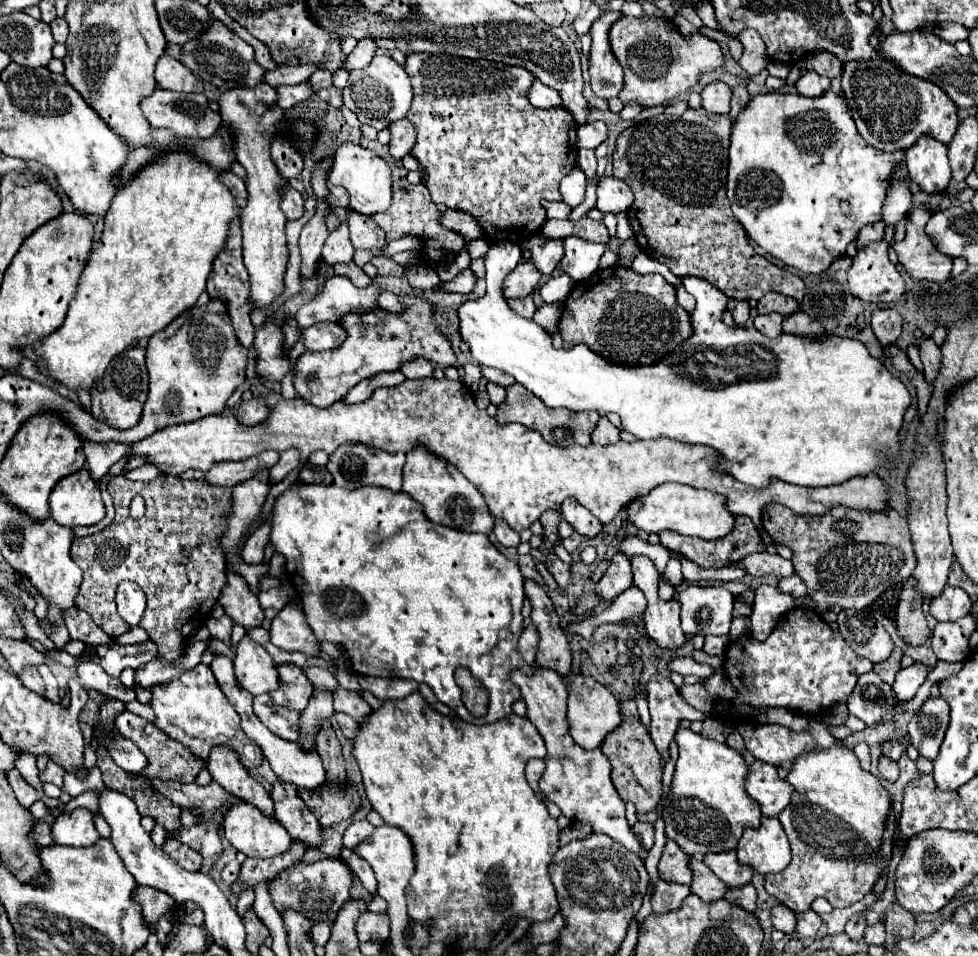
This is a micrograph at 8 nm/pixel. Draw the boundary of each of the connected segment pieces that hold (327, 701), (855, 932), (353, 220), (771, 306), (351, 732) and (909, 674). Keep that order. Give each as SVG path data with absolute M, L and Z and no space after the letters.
M316 690L310 698L308 708L302 712L302 732L300 732L300 746L304 750L312 750L316 742L318 724L334 714L332 708L332 694L326 690Z
M856 912L846 924L846 934L852 940L860 940L864 936L864 930L866 930L866 912Z
M348 210L348 226L350 226L350 242L354 248L370 250L374 254L380 254L386 248L384 232L370 216L362 216L358 212Z
M766 294L760 302L758 302L758 308L756 308L760 314L768 314L768 312L778 312L782 316L790 316L794 312L800 310L800 304L788 296L782 296L782 294Z
M336 712L336 714L334 714L334 722L338 724L338 728L344 732L344 736L346 736L348 740L354 740L354 738L356 738L356 734L358 734L358 730L360 730L360 724L358 724L356 720L352 720L352 718L346 716L346 714Z
M916 662L916 664L908 666L908 668L902 668L896 674L896 680L892 684L892 690L898 696L898 700L902 700L902 702L912 700L914 694L918 692L918 688L924 684L930 670L932 670L932 666L924 666L920 662Z

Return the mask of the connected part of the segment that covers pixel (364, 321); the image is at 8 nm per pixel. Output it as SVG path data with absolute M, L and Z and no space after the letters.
M400 294L398 300L404 306L402 314L394 314L384 308L374 308L364 314L346 314L340 320L340 326L346 330L346 340L342 346L326 352L304 352L298 358L294 376L294 388L298 396L318 408L328 408L336 400L342 400L360 380L380 372L398 370L404 362L416 358L426 358L444 366L456 366L458 358L434 320L434 304L414 294Z

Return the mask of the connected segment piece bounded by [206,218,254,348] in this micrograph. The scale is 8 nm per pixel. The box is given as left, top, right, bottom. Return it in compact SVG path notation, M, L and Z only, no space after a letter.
M238 218L230 220L230 230L232 234L228 236L226 240L226 248L216 256L214 260L214 268L206 280L206 290L212 298L220 298L226 302L226 308L228 308L228 314L232 318L232 326L236 330L236 336L240 340L242 346L250 348L252 340L254 340L254 326L252 326L252 320L250 320L250 312L254 310L248 296L250 296L250 284L248 284L248 272L246 272L246 266L242 264L242 234L240 234L240 222Z

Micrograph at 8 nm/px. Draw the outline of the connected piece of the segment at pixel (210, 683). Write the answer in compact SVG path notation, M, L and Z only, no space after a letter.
M198 664L178 676L174 676L168 682L158 682L152 686L152 700L148 706L154 710L154 726L166 732L172 740L178 740L182 746L190 748L190 752L200 758L208 760L208 754L214 746L226 746L234 750L242 762L244 768L258 768L264 760L262 750L254 740L250 740L242 728L240 728L240 716L234 710L234 706L222 696L222 690L218 688L218 682L214 680L214 674L210 672L210 666Z

